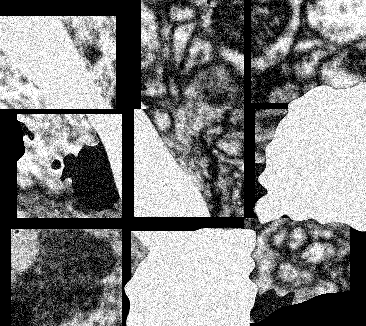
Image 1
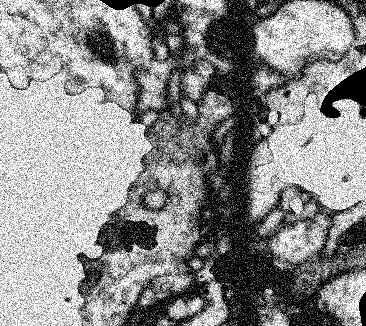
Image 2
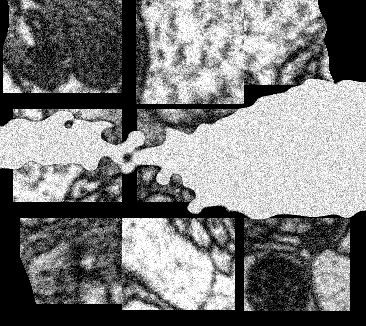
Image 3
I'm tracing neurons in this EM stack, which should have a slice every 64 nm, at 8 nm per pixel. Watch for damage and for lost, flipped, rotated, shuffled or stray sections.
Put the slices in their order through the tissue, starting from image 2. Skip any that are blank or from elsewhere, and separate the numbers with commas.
2, 1, 3

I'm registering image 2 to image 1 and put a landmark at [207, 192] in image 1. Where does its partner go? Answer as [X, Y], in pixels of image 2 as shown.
[206, 206]

